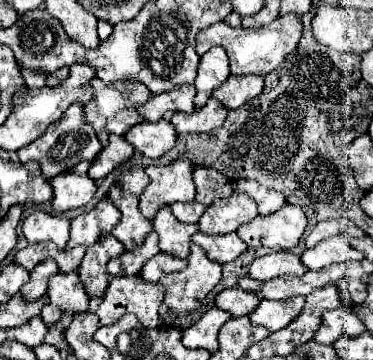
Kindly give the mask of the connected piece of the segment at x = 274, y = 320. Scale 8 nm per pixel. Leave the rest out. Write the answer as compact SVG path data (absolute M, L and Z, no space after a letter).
M293 297L287 301L269 301L261 299L259 307L251 313L251 323L253 325L263 325L269 331L279 331L285 329L303 309L305 297Z

